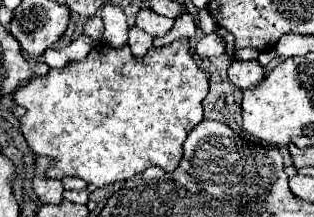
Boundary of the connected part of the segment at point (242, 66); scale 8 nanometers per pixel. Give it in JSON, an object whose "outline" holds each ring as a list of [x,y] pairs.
{"outline":[[[233,60],[227,74],[229,74],[229,80],[231,80],[235,86],[239,86],[241,90],[245,90],[245,88],[249,88],[249,86],[259,84],[259,82],[263,80],[263,76],[265,76],[265,70],[263,70],[263,66],[259,64],[259,60],[247,60],[247,62],[243,62],[243,60]]]}

